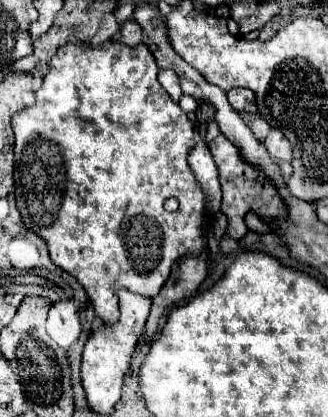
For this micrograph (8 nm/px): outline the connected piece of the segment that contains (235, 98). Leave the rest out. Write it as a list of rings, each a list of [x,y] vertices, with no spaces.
[[[231,89],[227,93],[229,103],[237,109],[237,111],[249,111],[249,113],[257,113],[257,105],[255,105],[255,93],[251,89]]]

